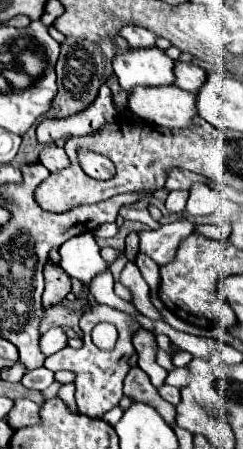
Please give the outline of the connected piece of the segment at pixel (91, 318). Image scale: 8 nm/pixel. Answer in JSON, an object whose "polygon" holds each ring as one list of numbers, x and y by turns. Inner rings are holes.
{"polygon":[[96,304,92,308,92,312,84,312,84,316,80,318,80,328,84,330,84,346,80,350,72,350,70,346,66,346,64,350,60,350,58,354,54,356,48,356,44,366,52,372,58,372,58,370,70,370,74,372,74,386,76,386,76,404,78,404,78,410,80,414,86,414,90,418,102,418,104,412,108,412,110,408,118,406,120,398,122,398,122,382,128,374,128,358,132,356,134,352,134,346,130,342,132,338,132,332,138,330,140,326,124,312,116,310,116,308,110,308,106,304],[100,322,110,322,116,326,118,330,118,340,116,340,116,346,106,352,106,350,98,350,98,346,92,342,90,338,90,332,96,324]]}

